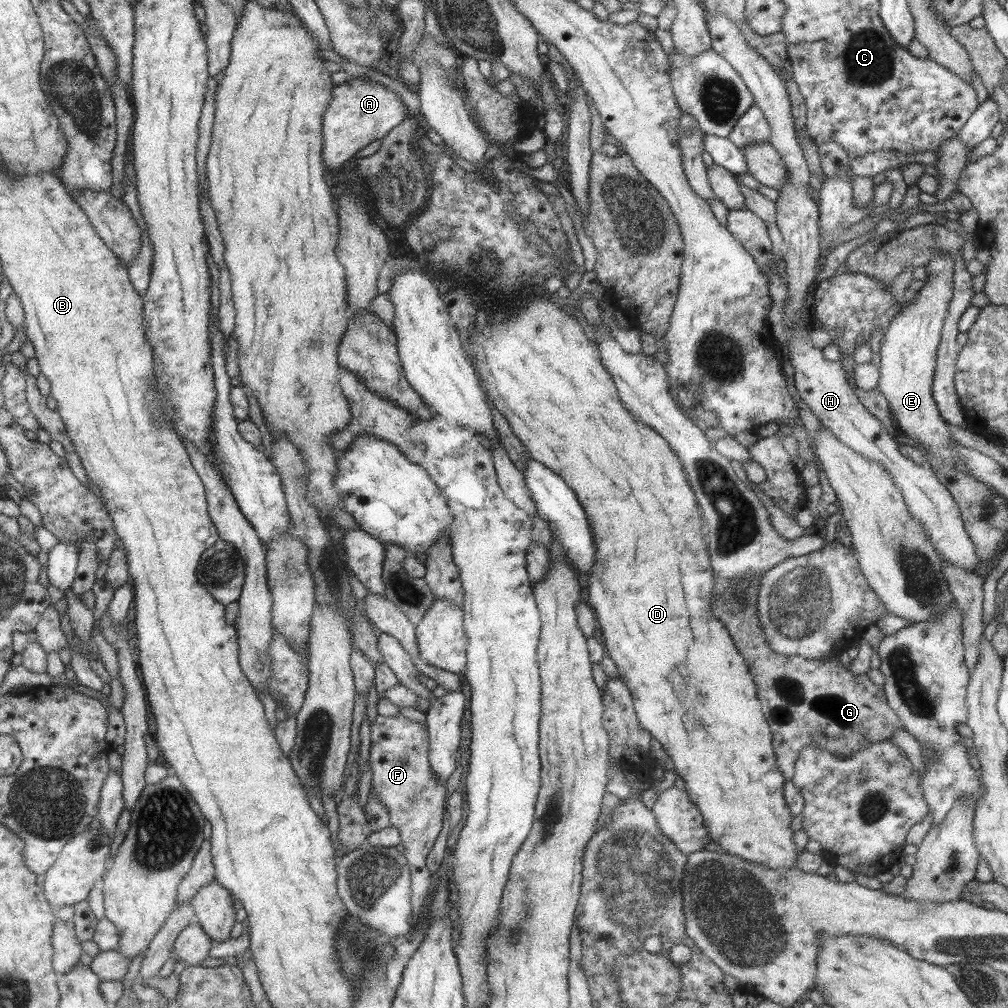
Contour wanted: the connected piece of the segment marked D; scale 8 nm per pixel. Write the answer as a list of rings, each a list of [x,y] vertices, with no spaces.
[[[531,296],[529,302],[523,302],[517,314],[503,316],[500,322],[474,323],[470,336],[470,348],[474,354],[474,362],[471,365],[476,370],[488,402],[491,402],[492,406],[507,420],[511,432],[529,452],[529,459],[535,459],[548,470],[559,475],[576,493],[576,497],[584,508],[589,526],[592,527],[593,542],[596,543],[596,552],[593,553],[593,558],[596,560],[589,569],[589,577],[584,581],[584,598],[599,624],[599,632],[605,644],[603,650],[613,660],[617,667],[618,678],[625,682],[629,694],[635,699],[633,706],[635,706],[637,722],[649,731],[657,742],[661,743],[663,751],[673,763],[677,776],[681,776],[684,780],[685,793],[703,816],[710,843],[720,845],[725,854],[736,856],[750,864],[758,864],[762,868],[796,868],[793,860],[801,851],[797,852],[791,842],[794,832],[791,832],[789,828],[791,818],[789,818],[787,803],[783,802],[783,776],[779,774],[779,768],[775,766],[776,752],[771,744],[773,742],[772,730],[765,722],[765,716],[760,710],[756,683],[748,670],[744,655],[737,650],[736,643],[729,637],[728,630],[713,614],[714,572],[711,556],[708,554],[703,517],[696,502],[696,495],[689,486],[686,472],[677,459],[677,454],[673,453],[665,438],[657,435],[652,427],[645,426],[644,423],[632,418],[631,412],[624,407],[619,398],[619,391],[616,389],[612,376],[602,366],[598,349],[587,340],[577,320],[565,314],[555,303],[539,296]]]

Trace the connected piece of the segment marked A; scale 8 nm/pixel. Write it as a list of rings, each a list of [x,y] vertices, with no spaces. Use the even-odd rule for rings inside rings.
[[[350,77],[340,85],[333,86],[333,98],[328,100],[327,108],[321,122],[323,144],[321,148],[322,157],[325,158],[325,166],[329,167],[331,173],[337,172],[348,163],[354,161],[354,154],[358,150],[365,148],[372,141],[383,139],[393,128],[396,128],[408,112],[401,102],[399,95],[379,84],[371,81],[367,77]]]

